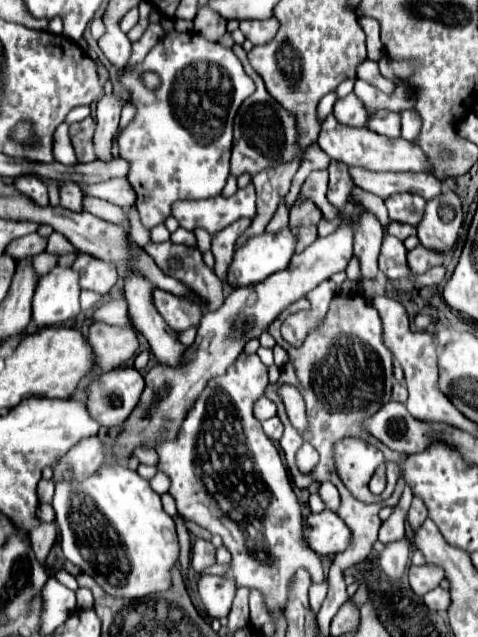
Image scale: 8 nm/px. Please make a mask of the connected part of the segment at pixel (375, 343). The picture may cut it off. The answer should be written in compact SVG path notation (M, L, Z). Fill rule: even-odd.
M354 292L350 296L332 298L328 320L318 330L308 334L302 348L296 350L292 346L288 346L284 342L284 338L280 336L280 324L284 322L284 318L288 314L294 314L294 312L306 310L306 308L310 308L310 302L306 298L298 300L294 306L288 306L278 316L278 320L274 320L270 324L268 332L288 352L288 366L282 368L280 384L286 378L286 382L294 384L300 390L300 394L304 396L308 430L304 434L300 434L290 424L290 420L286 416L286 410L284 410L284 404L276 394L276 390L278 390L276 384L268 384L264 396L270 398L272 402L276 402L278 418L284 424L282 450L286 454L286 464L288 464L288 470L290 470L292 484L296 488L308 488L312 482L320 484L320 482L328 480L336 486L336 472L332 468L332 450L334 450L334 442L344 438L344 436L362 438L362 440L374 444L392 462L398 462L406 456L406 454L398 454L398 452L386 448L384 444L376 442L376 438L366 434L366 430L364 430L364 420L370 418L372 414L376 414L378 408L390 400L390 392L392 392L392 352L382 344L382 320L380 320L378 312L370 306L370 300L366 300L360 292ZM284 370L292 370L292 374L286 374ZM304 442L310 442L320 454L320 462L318 462L316 470L308 476L302 476L298 472L296 464L294 464L294 454Z

